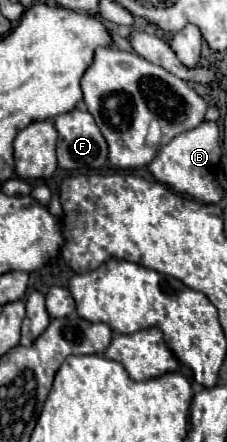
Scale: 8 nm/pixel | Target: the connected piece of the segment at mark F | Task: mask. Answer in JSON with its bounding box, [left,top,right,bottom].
[53,109,107,171]

